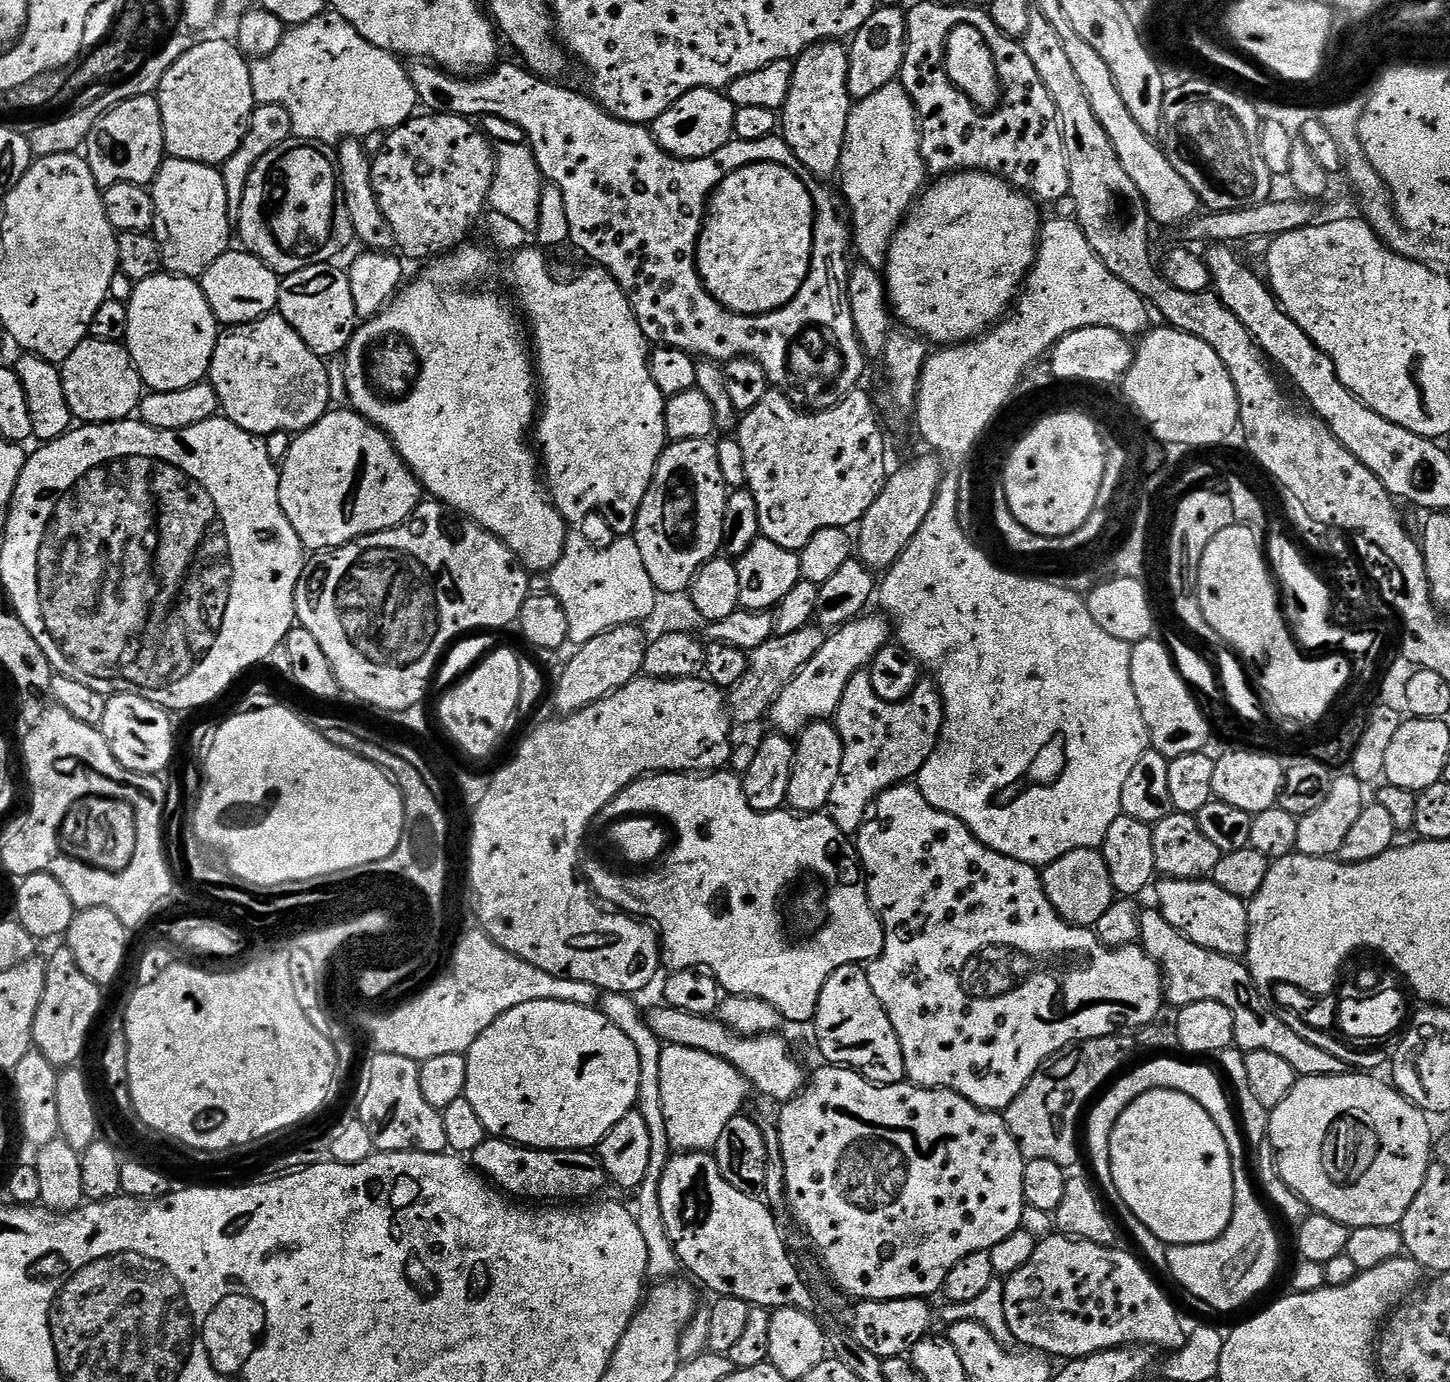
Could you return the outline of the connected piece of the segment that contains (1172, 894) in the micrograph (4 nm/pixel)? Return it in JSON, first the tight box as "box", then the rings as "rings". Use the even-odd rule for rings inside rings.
{"box":[1155,878,1249,957],"rings":[[[1164,878],[1155,885],[1158,911],[1164,915],[1166,922],[1174,926],[1187,940],[1202,946],[1211,952],[1223,956],[1243,957],[1249,951],[1248,938],[1248,904],[1226,894],[1210,878],[1203,880],[1178,880]]]}

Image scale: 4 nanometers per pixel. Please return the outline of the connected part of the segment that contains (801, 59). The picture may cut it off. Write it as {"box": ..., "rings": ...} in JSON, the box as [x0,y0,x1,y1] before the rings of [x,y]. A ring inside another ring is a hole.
{"box":[782,40,854,177],"rings":[[[823,40],[821,44],[812,44],[800,53],[795,57],[794,63],[796,69],[790,86],[790,94],[782,109],[782,138],[790,146],[794,158],[798,158],[798,162],[802,162],[802,166],[809,173],[812,171],[813,177],[835,177],[840,170],[846,122],[850,118],[854,103],[848,94],[848,48],[838,40]]]}

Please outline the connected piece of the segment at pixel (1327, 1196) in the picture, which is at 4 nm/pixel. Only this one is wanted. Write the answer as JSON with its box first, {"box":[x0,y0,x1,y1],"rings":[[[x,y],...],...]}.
{"box":[1266,1075,1434,1230],"rings":[[[1375,1075],[1305,1076],[1297,1079],[1290,1094],[1286,1094],[1286,1098],[1282,1098],[1282,1102],[1278,1102],[1278,1106],[1271,1109],[1266,1121],[1266,1140],[1269,1145],[1272,1143],[1272,1148],[1276,1151],[1274,1167],[1279,1170],[1286,1186],[1294,1189],[1307,1202],[1313,1213],[1334,1218],[1334,1222],[1342,1222],[1350,1230],[1362,1226],[1397,1227],[1406,1214],[1406,1210],[1410,1210],[1410,1202],[1414,1202],[1418,1190],[1422,1190],[1422,1182],[1428,1173],[1428,1166],[1434,1160],[1434,1136],[1432,1140],[1432,1128],[1428,1125],[1429,1117],[1416,1105],[1411,1104],[1402,1093],[1397,1092],[1387,1079],[1375,1080],[1372,1076]]]}

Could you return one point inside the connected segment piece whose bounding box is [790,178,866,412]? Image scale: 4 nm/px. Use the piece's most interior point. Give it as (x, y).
(826, 294)

